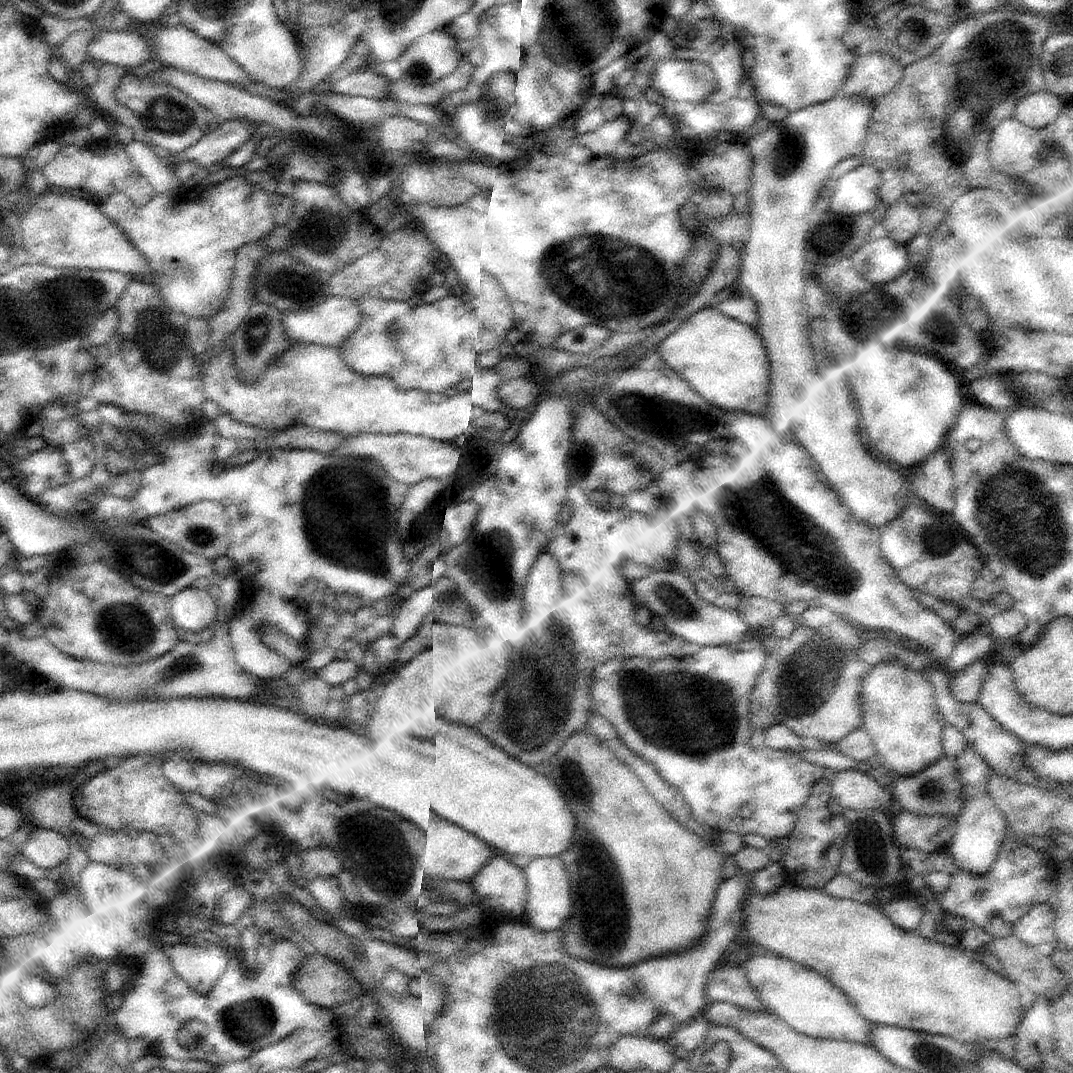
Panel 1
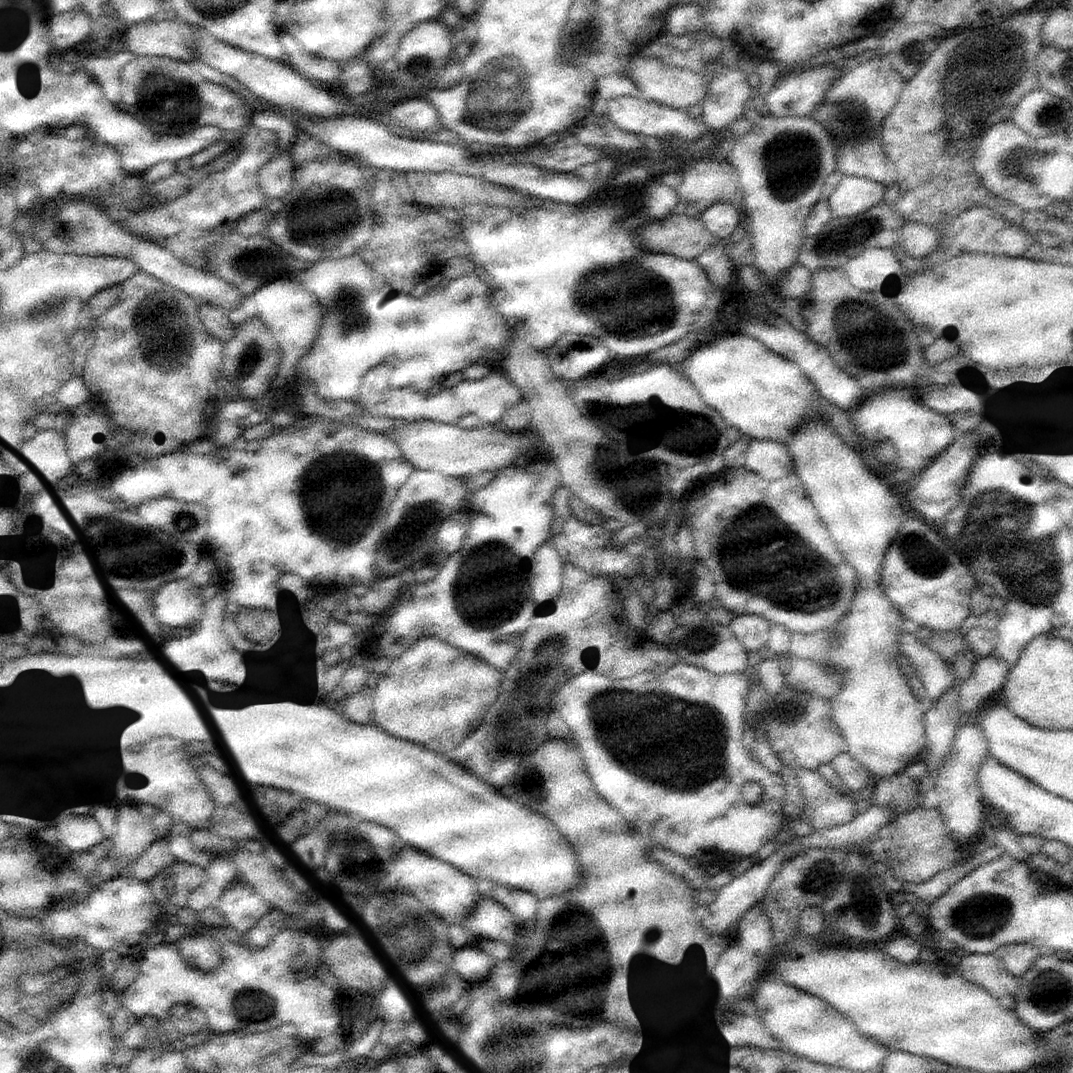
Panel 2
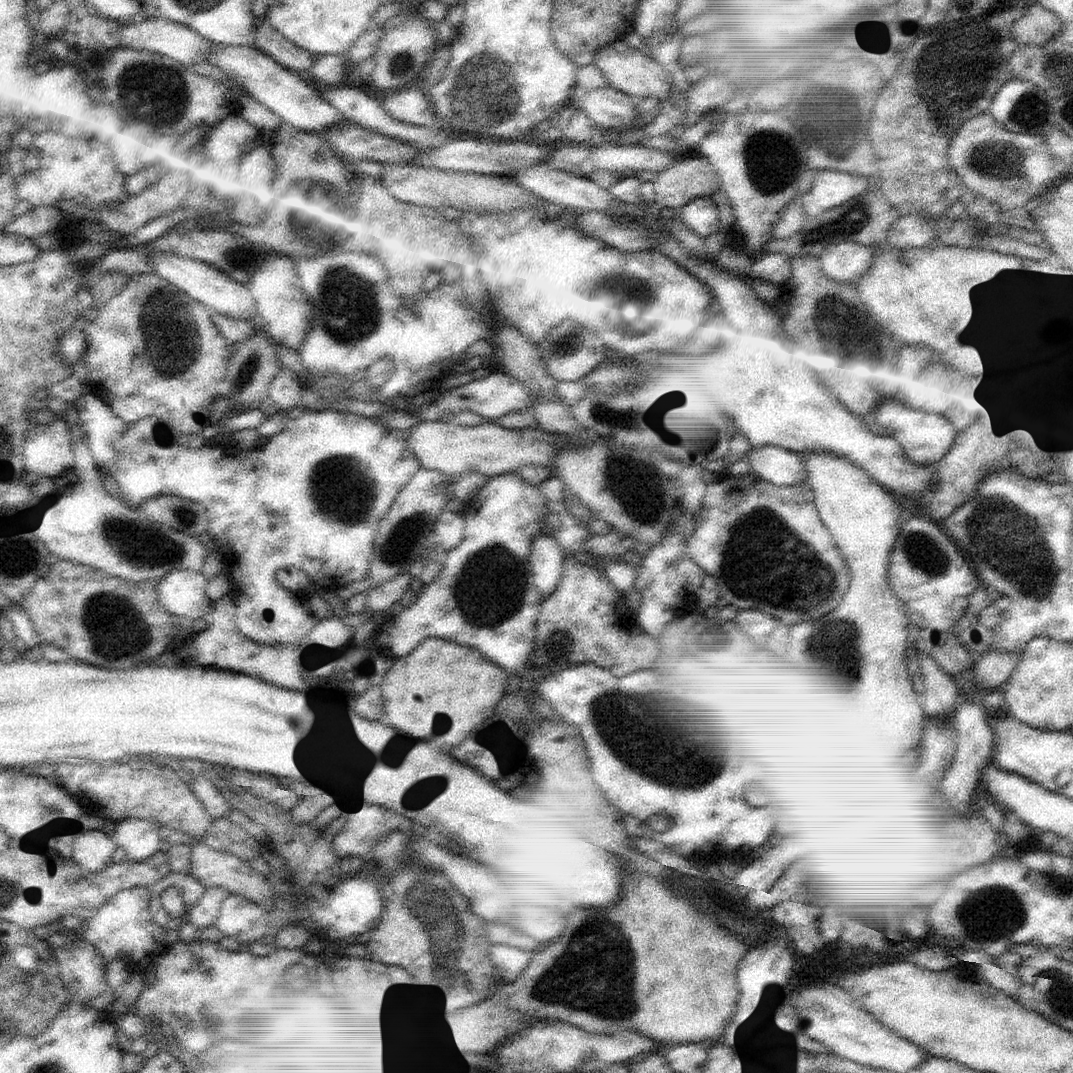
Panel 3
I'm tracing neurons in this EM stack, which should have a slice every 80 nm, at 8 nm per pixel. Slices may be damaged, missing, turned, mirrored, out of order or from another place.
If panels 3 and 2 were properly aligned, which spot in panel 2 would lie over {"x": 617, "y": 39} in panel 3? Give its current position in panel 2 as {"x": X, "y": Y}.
{"x": 634, "y": 45}

